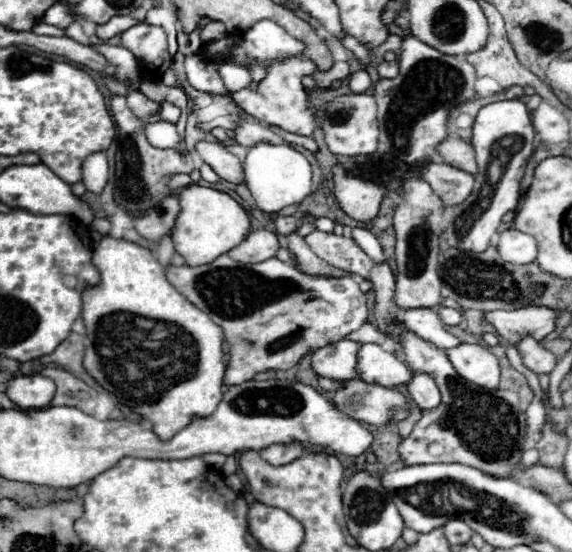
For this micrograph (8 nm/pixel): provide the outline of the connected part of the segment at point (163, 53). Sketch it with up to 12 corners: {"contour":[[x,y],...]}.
{"contour":[[136,23],[120,35],[146,79],[172,67],[162,27]]}

